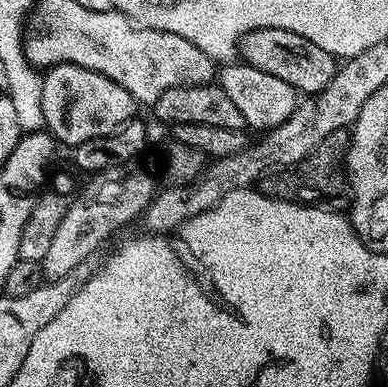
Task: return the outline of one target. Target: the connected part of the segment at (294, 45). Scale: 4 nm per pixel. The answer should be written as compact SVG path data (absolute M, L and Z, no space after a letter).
M258 29L246 33L239 40L238 54L244 62L259 71L273 75L295 89L299 95L314 95L329 87L335 78L337 59L325 47L317 47L317 43L309 43L301 35L284 29Z

